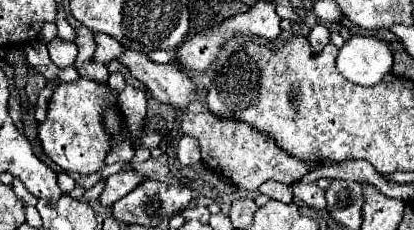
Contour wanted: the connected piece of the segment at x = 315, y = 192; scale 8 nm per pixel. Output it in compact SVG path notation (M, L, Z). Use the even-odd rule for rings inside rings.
M295 182L292 184L292 190L293 195L308 206L318 209L326 208L325 190L321 189L316 183Z

